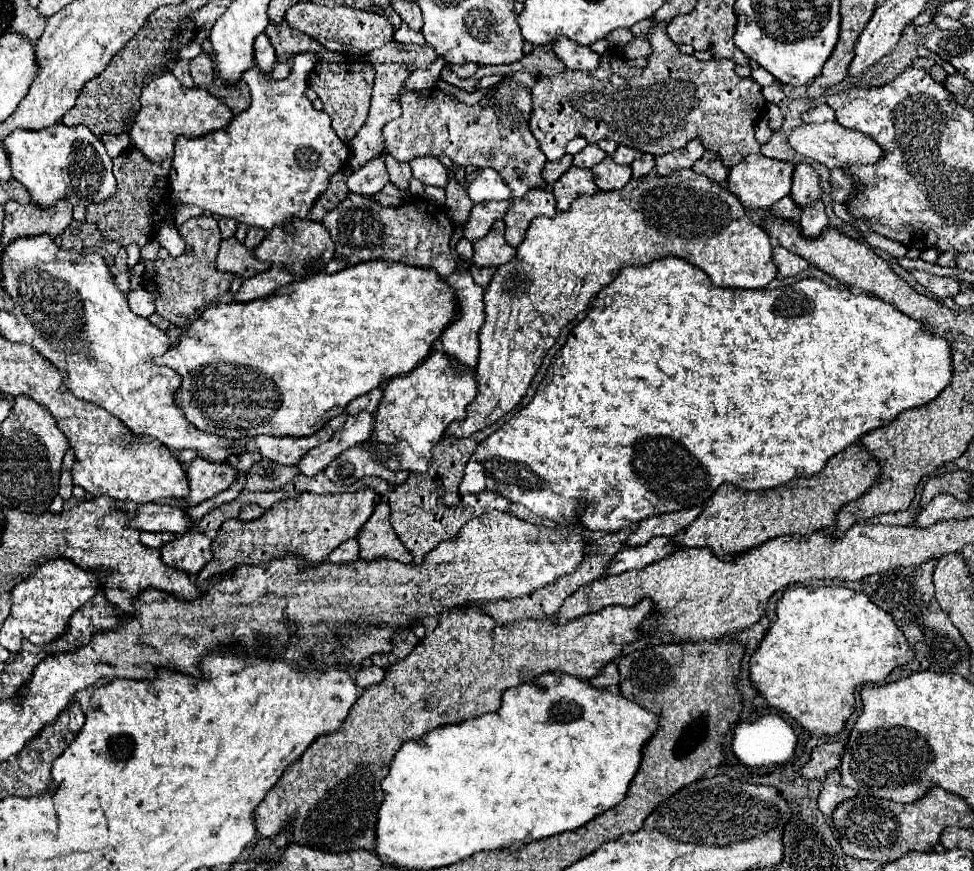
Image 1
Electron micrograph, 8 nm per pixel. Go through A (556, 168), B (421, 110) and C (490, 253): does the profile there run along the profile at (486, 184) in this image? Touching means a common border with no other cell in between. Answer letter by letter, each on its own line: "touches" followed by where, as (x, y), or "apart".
A: apart
B: touches (501, 178)
C: apart

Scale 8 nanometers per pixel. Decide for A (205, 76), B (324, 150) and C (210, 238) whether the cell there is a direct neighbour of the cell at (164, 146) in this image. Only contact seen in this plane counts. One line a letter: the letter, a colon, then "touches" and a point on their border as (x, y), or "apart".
A: touches (201, 88)
B: touches (198, 137)
C: apart

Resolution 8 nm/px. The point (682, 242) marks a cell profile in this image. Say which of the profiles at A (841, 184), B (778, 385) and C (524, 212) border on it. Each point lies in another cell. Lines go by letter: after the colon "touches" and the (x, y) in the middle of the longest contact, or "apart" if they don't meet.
A: apart
B: touches (681, 259)
C: touches (531, 221)

